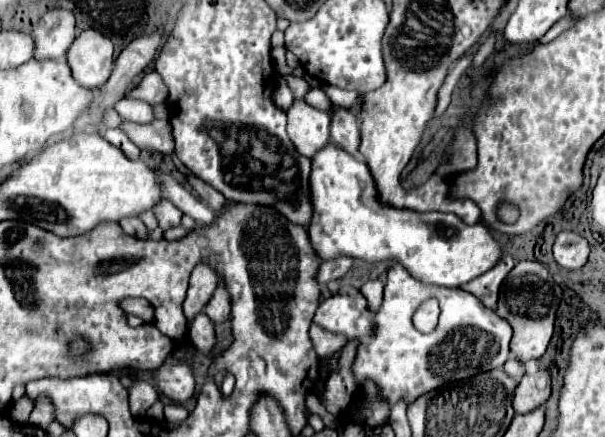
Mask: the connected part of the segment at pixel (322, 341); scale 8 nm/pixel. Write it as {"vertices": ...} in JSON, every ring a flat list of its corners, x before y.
{"vertices":[[312,323,312,341,316,345,316,353,320,359,325,359,334,352,340,351,346,343,342,335,330,335,330,331,322,331,318,323]]}

